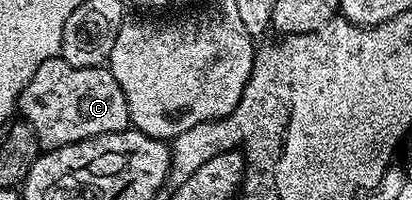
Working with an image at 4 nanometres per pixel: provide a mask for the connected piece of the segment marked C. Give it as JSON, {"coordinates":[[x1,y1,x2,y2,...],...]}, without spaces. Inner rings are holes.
{"coordinates":[[60,57,43,61,35,69,35,75,20,93,19,115,45,149,66,147,68,143,123,131,130,126,127,97,108,66,73,67]]}

